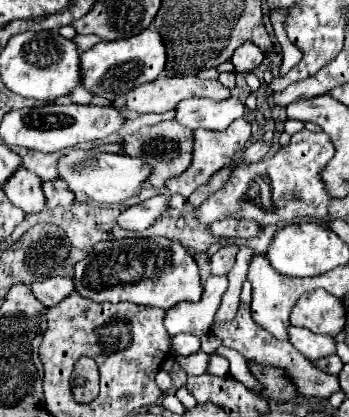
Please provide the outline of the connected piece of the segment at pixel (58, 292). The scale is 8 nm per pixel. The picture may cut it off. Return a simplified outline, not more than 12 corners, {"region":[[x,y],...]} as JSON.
{"region":[[48,278],[32,284],[44,306],[56,306],[72,288],[72,278]]}

